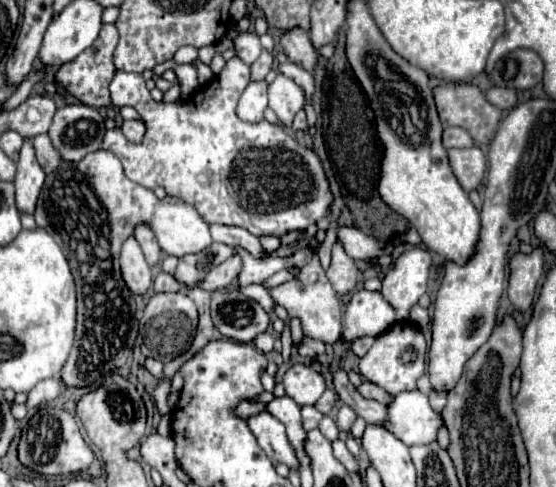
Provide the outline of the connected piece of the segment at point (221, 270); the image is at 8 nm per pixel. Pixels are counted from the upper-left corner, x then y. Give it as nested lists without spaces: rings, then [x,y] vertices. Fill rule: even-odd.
[[[235,254],[229,260],[225,260],[223,264],[211,268],[197,286],[203,290],[209,290],[209,292],[221,290],[221,288],[229,286],[239,276],[239,272],[241,272],[241,258]]]

